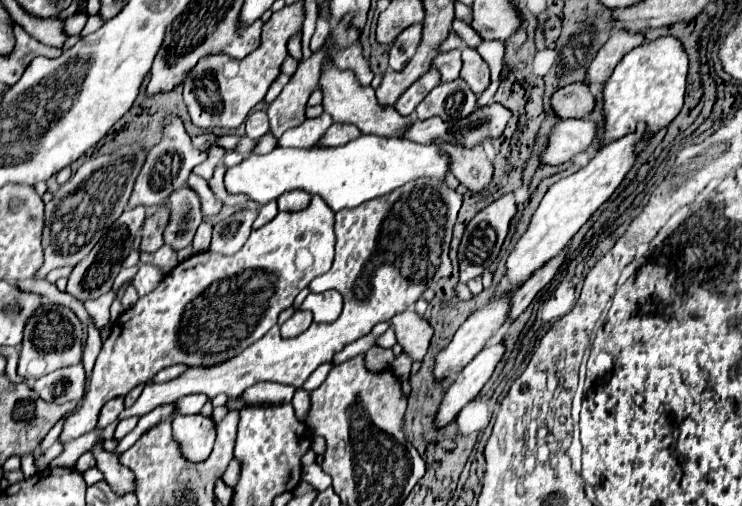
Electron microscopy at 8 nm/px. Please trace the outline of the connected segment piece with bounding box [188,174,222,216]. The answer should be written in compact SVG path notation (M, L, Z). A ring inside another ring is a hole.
M192 174L188 178L188 186L198 192L200 200L202 200L202 212L204 212L204 216L216 216L222 210L220 200L216 200L216 196L212 194L212 190L210 190L210 186L208 186L206 180L200 180L200 176Z

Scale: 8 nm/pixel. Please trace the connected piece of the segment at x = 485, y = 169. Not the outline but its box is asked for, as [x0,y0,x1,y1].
[440,144,494,194]

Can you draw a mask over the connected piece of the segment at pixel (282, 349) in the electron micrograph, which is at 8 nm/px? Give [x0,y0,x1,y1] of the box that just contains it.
[118,180,462,418]

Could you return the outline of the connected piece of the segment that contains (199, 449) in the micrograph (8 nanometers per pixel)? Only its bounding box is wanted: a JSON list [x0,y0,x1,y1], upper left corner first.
[172,414,216,462]

